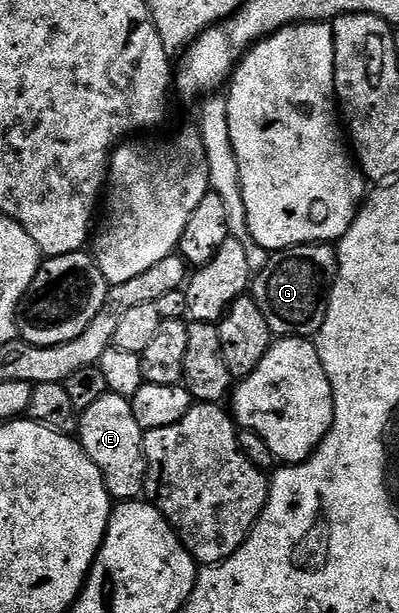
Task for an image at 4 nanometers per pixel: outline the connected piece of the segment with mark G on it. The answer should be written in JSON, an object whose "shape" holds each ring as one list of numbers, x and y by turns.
{"shape":[[302,243,298,247,289,247,283,251,273,252,269,256,270,259,262,267,262,272,257,272,256,278,252,283,252,294,254,300,260,305,260,309,264,313,264,317,268,321,271,332,278,337,314,337,317,336,318,331,324,325,324,317,328,317,328,301,330,300,330,291,334,287,334,282,338,276,338,252,329,243]]}

